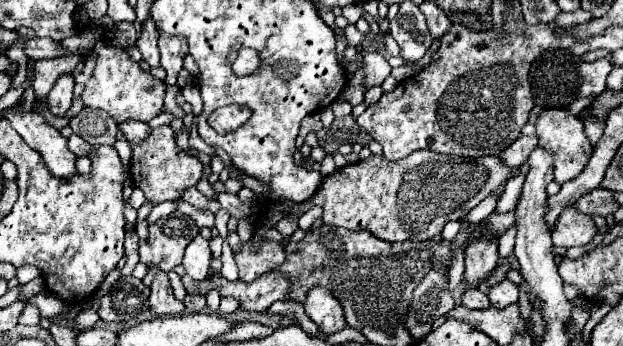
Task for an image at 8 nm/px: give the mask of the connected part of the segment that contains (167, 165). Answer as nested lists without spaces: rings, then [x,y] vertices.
[[[160,126],[156,130],[152,130],[148,140],[144,140],[144,144],[132,146],[130,172],[132,172],[134,186],[138,186],[146,194],[146,200],[150,200],[154,204],[182,198],[184,190],[190,186],[196,186],[196,182],[202,178],[202,168],[204,166],[200,164],[198,158],[182,152],[176,146],[170,126]]]

